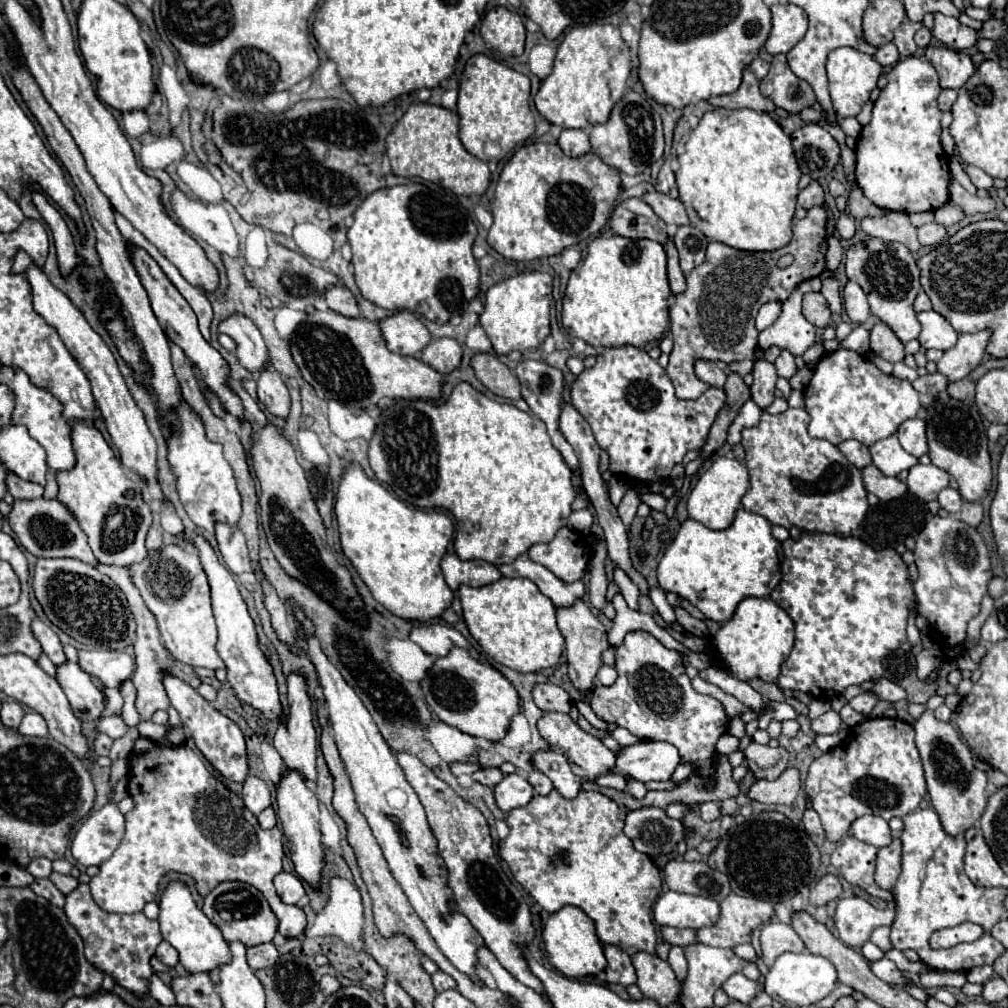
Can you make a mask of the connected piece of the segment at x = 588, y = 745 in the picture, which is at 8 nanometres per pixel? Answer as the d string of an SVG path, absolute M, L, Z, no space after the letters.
M555 711L543 713L541 719L537 721L537 731L549 743L549 749L563 753L569 759L573 773L587 779L587 781L593 781L599 775L607 775L609 767L613 767L613 763L615 763L613 751L607 749L597 737L585 733L567 713L555 713Z

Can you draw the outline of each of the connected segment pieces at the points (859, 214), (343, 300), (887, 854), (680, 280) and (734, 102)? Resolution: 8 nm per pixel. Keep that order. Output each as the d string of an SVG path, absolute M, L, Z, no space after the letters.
M849 183L849 205L847 205L847 209L851 211L851 215L857 221L861 221L865 217L881 217L883 213L887 213L887 211L875 207L873 203L869 203L869 199L863 195L863 191L857 187L857 183Z
M333 285L325 291L325 303L329 309L345 315L345 317L359 317L359 309L357 309L357 301L351 295L351 291L347 287L339 287Z
M893 839L891 845L881 847L877 853L875 879L881 889L891 891L901 873L901 839Z
M669 239L665 243L665 251L667 251L667 275L669 275L669 285L671 285L671 293L679 295L685 291L685 275L679 269L679 257L677 257L677 249L673 245L673 241Z
M749 69L743 71L743 83L741 83L741 87L735 93L711 97L709 103L713 107L723 107L723 109L743 109L743 107L749 107L749 109L765 111L765 113L771 113L775 109L773 101L765 99L759 93L759 79Z

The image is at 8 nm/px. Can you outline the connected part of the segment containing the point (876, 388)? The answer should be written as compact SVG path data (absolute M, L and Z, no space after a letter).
M837 349L821 357L813 369L813 377L803 391L805 409L811 417L809 435L839 445L847 439L857 439L863 445L873 445L897 431L897 427L913 419L921 407L919 393L909 381L881 373L863 355Z

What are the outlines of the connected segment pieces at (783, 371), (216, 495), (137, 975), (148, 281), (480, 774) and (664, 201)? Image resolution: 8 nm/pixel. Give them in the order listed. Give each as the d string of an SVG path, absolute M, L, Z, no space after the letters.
M781 351L781 355L775 361L775 369L779 377L791 379L797 373L797 365L795 365L795 357L789 351Z
M181 401L181 407L177 407L177 415L181 419L183 427L181 427L181 433L167 437L169 463L175 471L179 499L181 499L189 519L197 527L201 527L209 533L213 533L213 523L217 519L221 519L223 523L237 525L237 519L241 517L241 495L235 485L233 469L229 467L229 463L223 457L221 445L205 439L205 427L203 427L199 415L195 411L191 411L191 407L185 401Z
M79 885L75 891L71 891L69 897L65 897L63 911L67 915L67 921L77 929L85 943L87 961L105 975L113 977L113 981L123 989L139 995L141 999L147 999L149 979L155 975L149 959L153 957L155 947L163 941L157 921L147 919L143 913L117 915L101 911L89 893L89 885Z
M135 247L133 253L131 253L131 261L133 261L133 267L135 267L135 271L137 271L137 275L139 275L143 287L145 287L145 291L147 291L147 295L149 295L149 299L151 299L153 313L155 313L155 317L159 319L163 331L171 337L173 343L177 343L177 345L185 351L185 355L191 359L191 363L199 369L199 375L203 377L205 385L209 385L209 387L219 395L219 399L221 399L221 403L225 405L225 409L227 409L229 413L233 413L235 417L243 419L243 417L245 417L245 409L243 409L241 399L239 399L231 389L227 389L229 367L227 367L225 359L201 337L199 327L197 327L197 317L195 317L193 309L189 307L189 303L181 297L181 293L173 287L173 283L165 277L165 273L161 271L161 267L155 263L155 259L153 259L147 251Z
M481 767L481 769L475 771L471 777L473 777L477 783L481 783L481 785L495 787L495 785L503 779L503 773L501 773L497 767Z
M651 191L643 197L651 209L667 223L667 225L689 225L689 217L687 217L687 211L683 207L681 201L677 199L671 199L669 195L663 195L663 193L657 193L657 191Z

